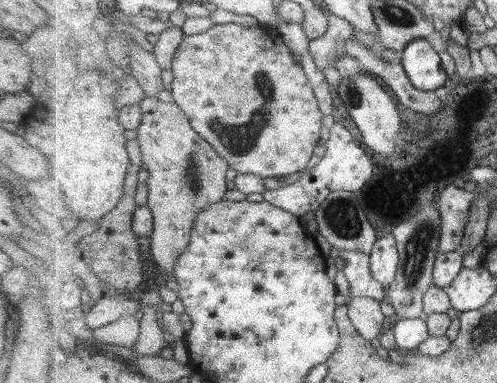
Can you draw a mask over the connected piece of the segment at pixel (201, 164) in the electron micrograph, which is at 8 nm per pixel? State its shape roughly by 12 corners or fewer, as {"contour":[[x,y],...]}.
{"contour":[[173,100],[139,103],[165,285],[230,164]]}

